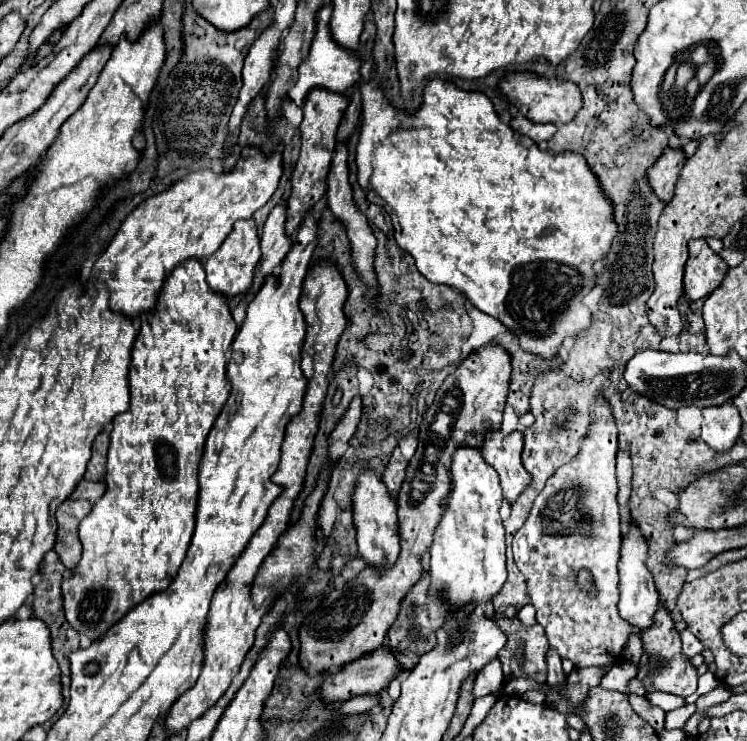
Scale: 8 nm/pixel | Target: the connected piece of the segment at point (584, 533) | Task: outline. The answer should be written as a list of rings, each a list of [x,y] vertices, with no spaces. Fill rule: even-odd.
[[[597,396],[593,406],[591,406],[591,414],[593,414],[593,422],[591,422],[591,430],[589,434],[583,438],[581,442],[581,452],[577,454],[577,458],[573,458],[569,464],[561,466],[549,480],[547,480],[547,486],[543,488],[543,492],[537,496],[533,508],[531,508],[531,514],[527,518],[527,522],[515,532],[513,536],[513,556],[515,556],[515,562],[517,562],[517,568],[527,576],[527,590],[529,590],[529,596],[531,596],[531,604],[537,608],[537,622],[545,628],[545,634],[547,634],[547,640],[549,640],[549,646],[555,648],[559,652],[561,658],[567,658],[575,664],[575,668],[589,668],[589,666],[601,666],[605,670],[609,670],[613,664],[617,664],[623,656],[623,650],[625,650],[625,644],[629,640],[629,634],[631,634],[631,626],[629,622],[623,622],[623,618],[619,616],[617,612],[617,602],[619,602],[619,574],[617,574],[617,562],[619,562],[619,550],[621,550],[621,526],[619,526],[619,504],[617,504],[617,478],[615,478],[615,456],[617,456],[617,426],[615,426],[615,420],[613,420],[613,414],[611,414],[611,408],[609,404]],[[573,488],[583,488],[583,516],[579,514],[577,510],[577,502],[579,502],[579,490],[573,490]],[[571,570],[589,570],[591,578],[593,578],[593,584],[595,584],[595,590],[597,592],[583,592],[579,586],[577,586],[577,578]]]

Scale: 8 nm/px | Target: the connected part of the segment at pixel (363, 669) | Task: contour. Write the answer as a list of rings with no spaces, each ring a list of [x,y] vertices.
[[[375,650],[341,670],[327,674],[321,684],[321,698],[325,702],[345,702],[361,694],[377,694],[387,688],[393,676],[399,676],[401,668],[389,650]]]

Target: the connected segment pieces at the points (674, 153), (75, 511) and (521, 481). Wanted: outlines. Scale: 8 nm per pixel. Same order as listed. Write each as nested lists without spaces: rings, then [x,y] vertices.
[[[667,148],[663,156],[645,172],[651,190],[657,194],[657,198],[661,198],[663,204],[669,204],[673,200],[675,182],[679,178],[683,164],[685,164],[683,152]]]
[[[65,500],[61,506],[57,506],[55,518],[57,518],[57,540],[55,540],[55,552],[59,554],[59,560],[67,570],[73,570],[81,558],[81,542],[77,538],[77,526],[81,518],[85,518],[91,512],[91,502],[77,502],[77,500]]]
[[[489,430],[485,442],[481,446],[481,454],[487,464],[491,464],[499,478],[503,496],[509,502],[515,502],[517,496],[529,486],[531,476],[521,464],[521,450],[523,450],[523,432],[513,430],[505,434],[499,430]]]

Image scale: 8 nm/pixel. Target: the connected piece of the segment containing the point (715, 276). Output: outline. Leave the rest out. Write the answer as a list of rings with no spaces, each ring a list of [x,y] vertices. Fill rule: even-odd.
[[[691,240],[689,242],[689,260],[685,264],[683,290],[689,300],[707,298],[717,290],[727,274],[729,266],[707,246],[707,242]]]

